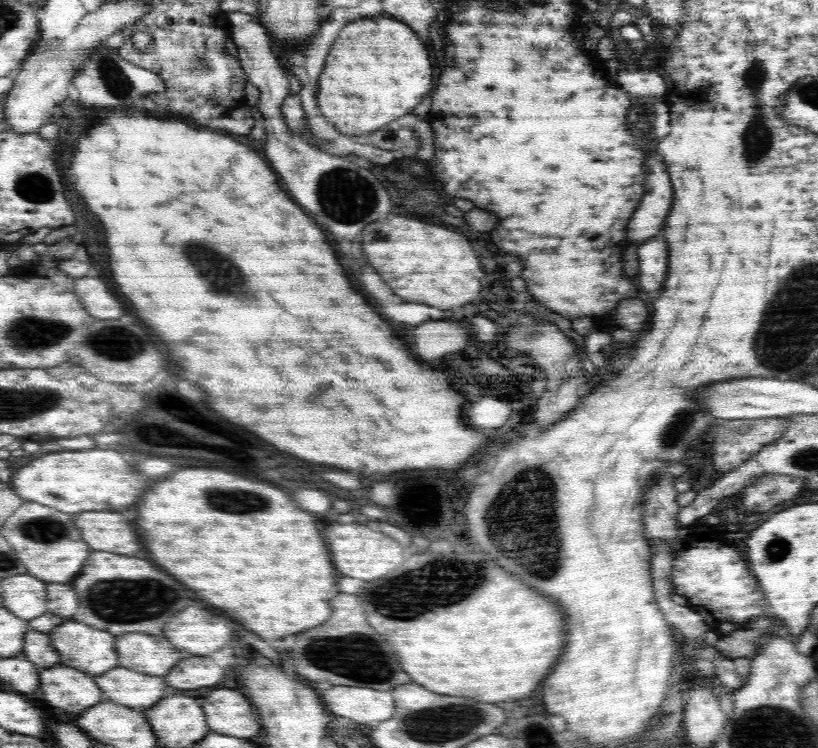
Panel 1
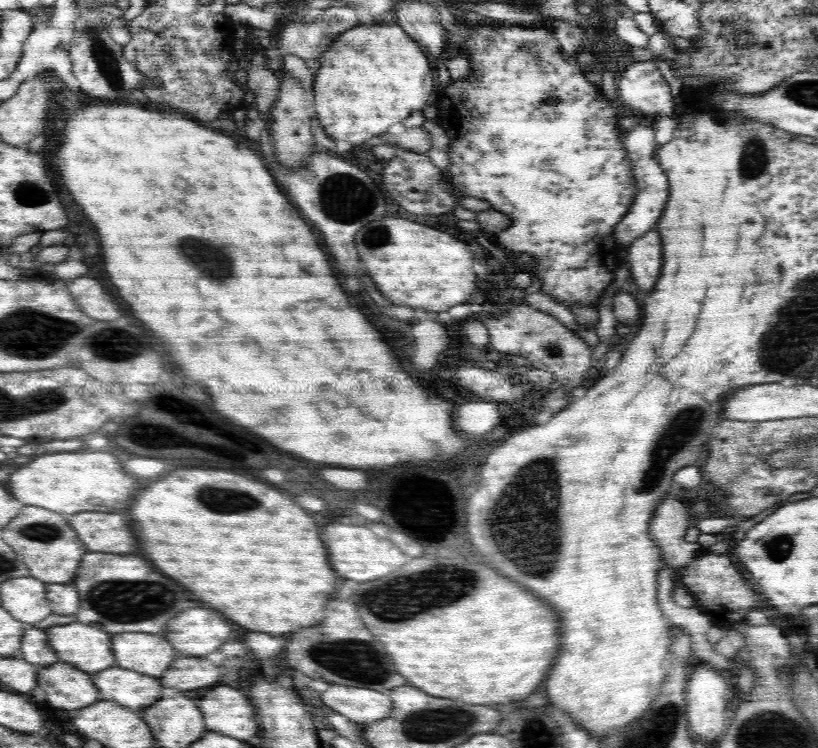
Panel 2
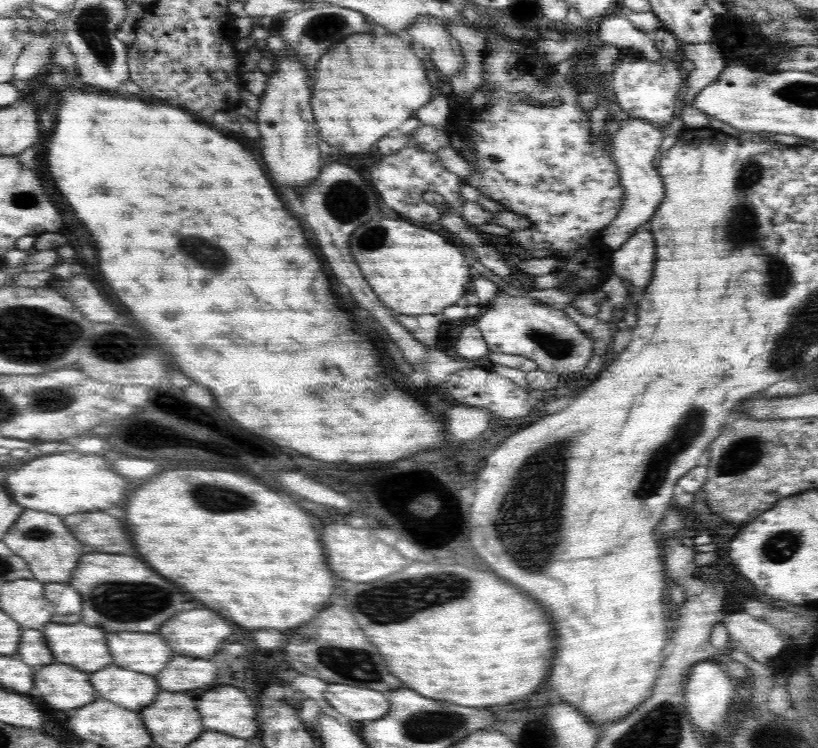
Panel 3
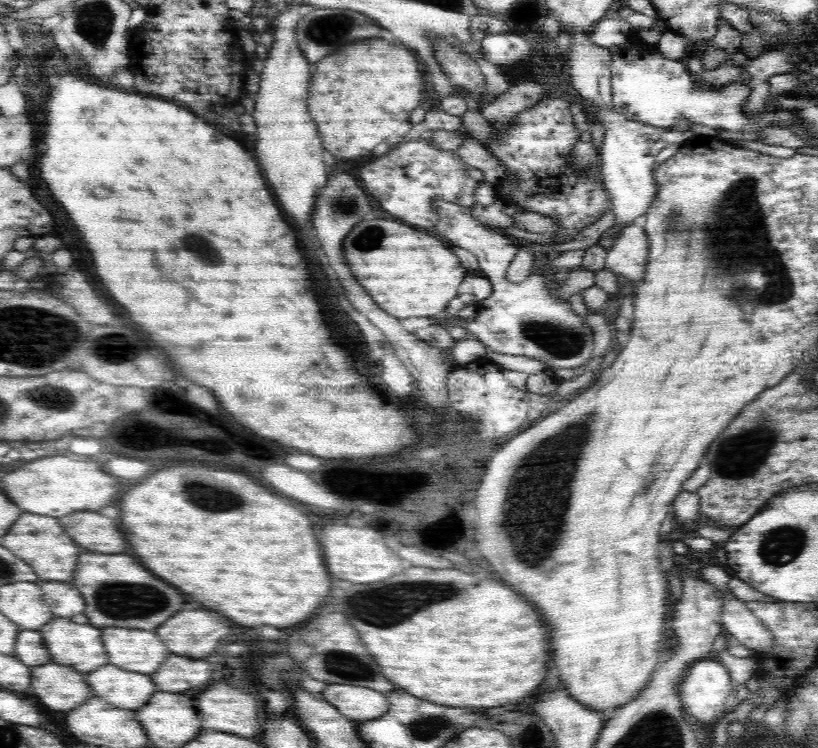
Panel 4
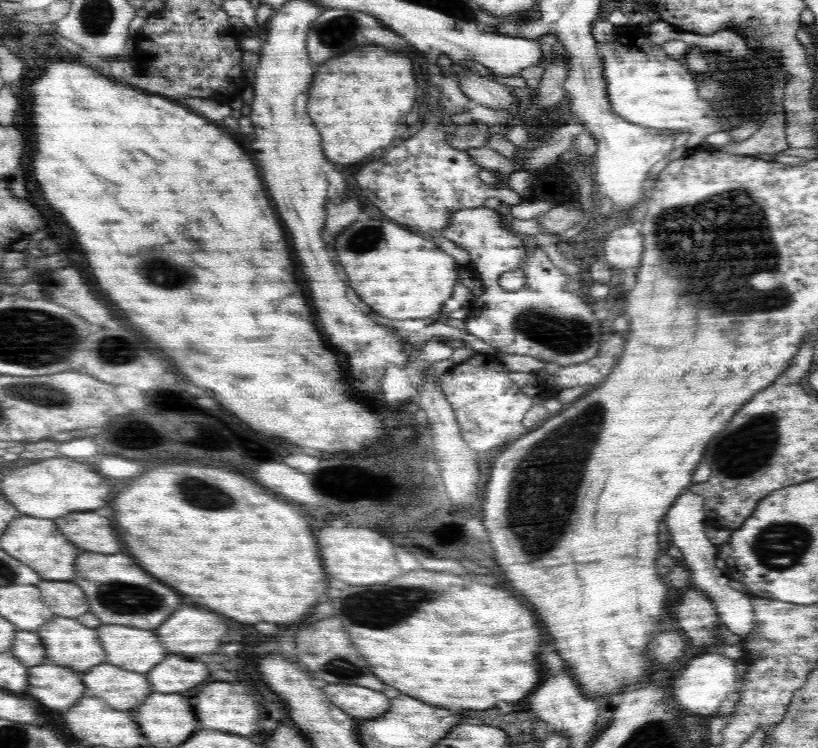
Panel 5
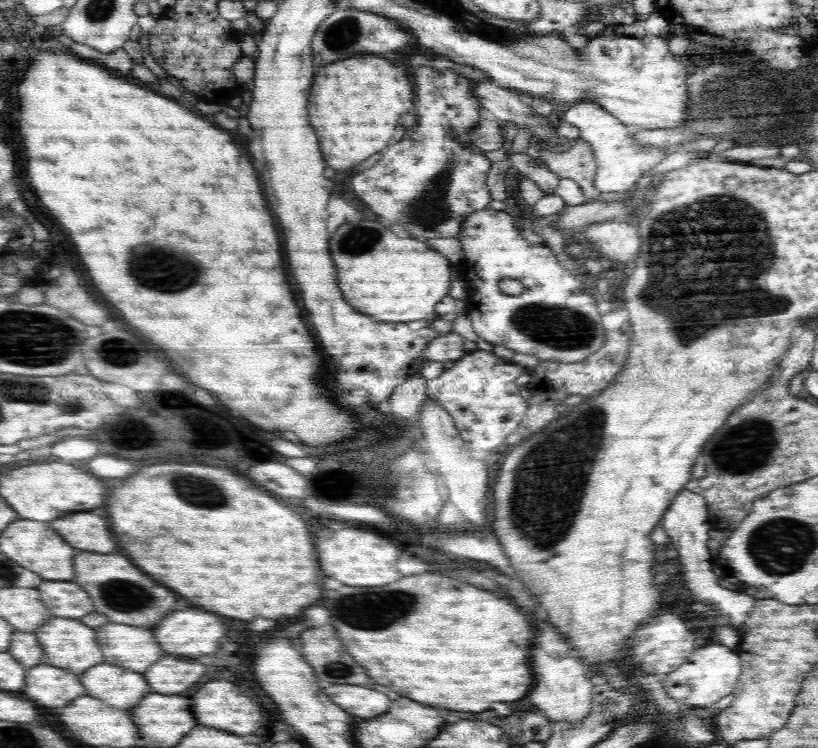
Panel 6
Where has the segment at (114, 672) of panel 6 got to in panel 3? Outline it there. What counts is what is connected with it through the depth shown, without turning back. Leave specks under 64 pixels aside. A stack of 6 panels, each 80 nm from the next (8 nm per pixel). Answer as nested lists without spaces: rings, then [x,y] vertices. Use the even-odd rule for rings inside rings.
[[[108,666],[90,674],[90,682],[102,694],[102,698],[130,710],[148,706],[158,694],[158,684],[152,676],[118,666]]]

